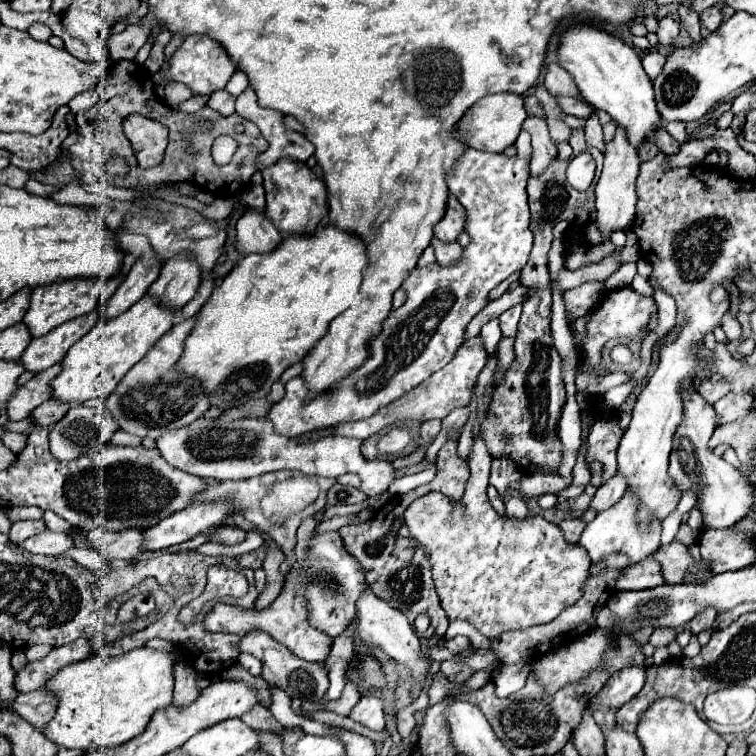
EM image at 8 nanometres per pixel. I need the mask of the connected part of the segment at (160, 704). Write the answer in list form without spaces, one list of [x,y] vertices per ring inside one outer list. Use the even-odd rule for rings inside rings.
[[[147,646],[135,648],[127,654],[109,656],[109,658],[103,658],[99,654],[93,654],[91,658],[87,656],[79,662],[67,664],[65,668],[61,668],[55,676],[51,676],[45,682],[45,688],[57,700],[57,712],[51,718],[51,722],[41,728],[41,734],[45,738],[49,738],[53,744],[57,744],[59,748],[77,748],[83,752],[91,752],[91,750],[99,750],[99,748],[107,748],[107,746],[119,746],[119,744],[139,736],[147,728],[155,710],[167,708],[171,704],[173,682],[175,682],[173,660],[169,658],[169,654],[151,650]]]

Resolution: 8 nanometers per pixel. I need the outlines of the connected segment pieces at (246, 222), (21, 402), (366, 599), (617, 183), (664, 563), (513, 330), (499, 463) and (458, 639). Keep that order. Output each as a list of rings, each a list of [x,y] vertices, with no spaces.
[[[247,210],[237,220],[235,248],[241,256],[273,252],[281,244],[281,240],[283,236],[279,234],[279,230],[261,212]]]
[[[59,364],[51,366],[39,374],[35,374],[27,384],[19,386],[17,392],[7,402],[7,416],[9,420],[23,420],[31,414],[33,408],[49,400],[49,382],[59,374]]]
[[[369,586],[365,588],[359,604],[357,604],[357,638],[361,642],[365,642],[367,646],[375,646],[375,648],[381,648],[383,652],[387,652],[395,662],[403,664],[411,678],[421,686],[421,688],[429,688],[433,678],[431,678],[431,662],[423,656],[423,650],[421,650],[421,642],[415,634],[415,630],[411,628],[407,616],[403,616],[403,612],[399,612],[397,608],[391,608],[385,600],[379,600],[371,590]]]
[[[617,126],[613,140],[607,144],[605,150],[605,164],[603,164],[603,172],[601,178],[595,186],[595,194],[597,194],[597,226],[603,234],[615,232],[615,230],[627,230],[627,224],[633,224],[635,220],[635,180],[639,176],[639,154],[637,148],[629,144],[627,140],[627,132],[625,128]]]
[[[673,542],[669,544],[667,548],[659,548],[655,554],[653,554],[655,560],[659,560],[661,568],[665,570],[665,582],[667,584],[681,584],[681,582],[687,582],[687,578],[691,576],[691,572],[699,566],[699,568],[705,568],[709,570],[711,568],[711,560],[707,558],[699,558],[695,560],[687,546],[679,544],[679,542]]]
[[[515,306],[509,312],[503,312],[499,316],[503,336],[517,336],[517,322],[519,322],[519,318],[521,318],[521,308],[519,306]]]
[[[495,458],[493,466],[491,466],[491,476],[489,476],[489,484],[497,488],[499,494],[503,494],[509,484],[513,480],[519,480],[523,476],[519,464],[515,464],[515,460],[511,458]]]
[[[455,636],[455,638],[447,640],[447,644],[445,644],[445,646],[447,646],[453,654],[459,654],[459,652],[463,652],[469,644],[471,644],[471,642],[469,642],[469,638],[467,638],[467,636]]]

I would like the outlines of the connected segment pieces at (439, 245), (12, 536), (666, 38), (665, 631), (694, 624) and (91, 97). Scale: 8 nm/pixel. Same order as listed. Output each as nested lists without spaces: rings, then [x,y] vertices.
[[[433,238],[431,240],[431,246],[435,250],[435,256],[437,256],[437,262],[439,264],[451,264],[451,262],[457,262],[463,254],[463,248],[459,242],[441,242],[439,238]]]
[[[21,520],[21,522],[13,524],[13,528],[9,532],[9,540],[13,544],[21,544],[29,536],[35,536],[39,532],[45,532],[45,530],[47,530],[47,526],[43,520]]]
[[[659,18],[659,28],[657,28],[659,44],[663,44],[663,46],[673,44],[677,34],[679,34],[679,24],[673,18]]]
[[[659,628],[659,630],[654,630],[653,636],[650,636],[648,643],[653,644],[655,648],[659,646],[669,646],[677,636],[677,630],[673,628]]]
[[[701,612],[699,616],[695,616],[695,620],[689,622],[691,634],[699,634],[703,630],[709,630],[711,624],[713,624],[713,620],[715,620],[715,616],[717,616],[717,612]]]
[[[85,92],[85,94],[75,96],[69,102],[69,108],[71,108],[73,114],[77,114],[77,112],[83,112],[83,110],[89,110],[97,100],[99,100],[99,92]]]

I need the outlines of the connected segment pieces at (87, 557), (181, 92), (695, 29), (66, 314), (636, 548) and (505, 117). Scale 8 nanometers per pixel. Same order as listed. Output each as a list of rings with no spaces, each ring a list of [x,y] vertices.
[[[73,547],[65,552],[64,555],[77,560],[77,562],[87,569],[93,570],[95,574],[107,574],[111,570],[109,562],[103,560],[103,557],[99,553],[90,549]]]
[[[167,84],[167,86],[165,86],[165,98],[163,98],[163,100],[165,100],[171,108],[177,110],[177,106],[179,106],[183,100],[187,100],[189,96],[193,96],[193,94],[191,94],[191,90],[185,88],[183,84]]]
[[[679,8],[679,20],[681,20],[681,28],[687,30],[689,36],[693,38],[693,44],[697,44],[701,40],[699,16],[691,8]]]
[[[123,274],[115,276],[111,280],[103,280],[103,282],[79,278],[79,280],[69,280],[63,284],[49,284],[43,288],[35,288],[35,292],[31,292],[31,304],[23,318],[23,324],[31,332],[31,338],[39,338],[47,332],[51,332],[53,328],[61,326],[63,322],[69,322],[73,318],[79,318],[79,316],[91,312],[91,310],[101,308],[105,304],[105,300],[109,300],[113,296],[113,292],[121,284],[121,280],[123,280]]]
[[[627,490],[625,496],[619,500],[619,504],[615,504],[607,512],[597,514],[595,520],[585,526],[585,530],[581,532],[581,538],[579,538],[577,544],[583,546],[589,552],[591,562],[601,562],[609,554],[619,552],[619,554],[625,554],[629,558],[627,566],[633,566],[633,564],[649,558],[659,548],[659,534],[661,534],[659,520],[651,522],[649,532],[641,532],[637,528],[637,496],[631,490]]]
[[[489,94],[481,98],[469,112],[465,112],[463,120],[457,124],[457,136],[461,142],[475,150],[485,152],[503,152],[507,146],[511,146],[519,132],[521,124],[527,118],[527,112],[523,108],[523,96],[517,94]]]

